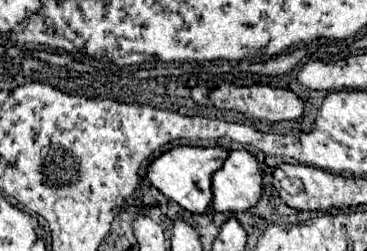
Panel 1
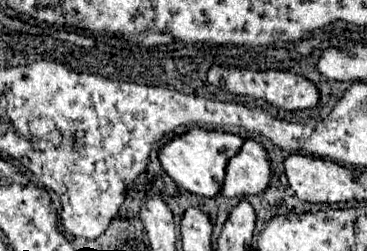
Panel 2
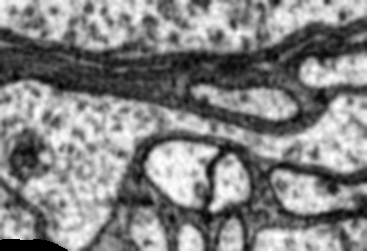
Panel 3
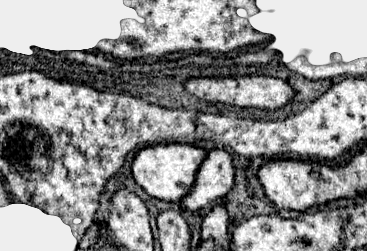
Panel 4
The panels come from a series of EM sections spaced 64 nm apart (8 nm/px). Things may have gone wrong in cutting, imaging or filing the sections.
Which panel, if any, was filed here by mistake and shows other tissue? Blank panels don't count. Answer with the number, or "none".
none

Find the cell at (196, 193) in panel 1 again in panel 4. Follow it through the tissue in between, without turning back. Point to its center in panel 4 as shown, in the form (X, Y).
(166, 171)

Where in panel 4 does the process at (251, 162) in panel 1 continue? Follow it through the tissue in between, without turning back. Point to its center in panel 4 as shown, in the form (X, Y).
(215, 178)

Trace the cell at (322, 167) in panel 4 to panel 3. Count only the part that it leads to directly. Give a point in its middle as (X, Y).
(302, 194)

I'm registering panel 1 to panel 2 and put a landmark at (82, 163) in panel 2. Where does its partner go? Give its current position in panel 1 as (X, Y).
(66, 185)

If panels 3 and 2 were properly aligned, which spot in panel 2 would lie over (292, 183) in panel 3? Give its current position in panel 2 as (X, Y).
(303, 170)

